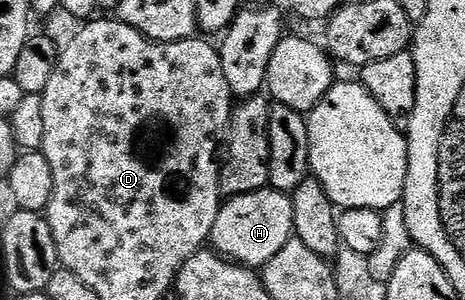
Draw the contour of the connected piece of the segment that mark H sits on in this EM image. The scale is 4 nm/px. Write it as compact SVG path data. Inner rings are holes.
M274 188L250 191L250 195L229 197L214 219L210 245L221 257L235 261L245 267L263 267L267 261L274 259L288 241L293 240L294 207L291 196L279 193Z

